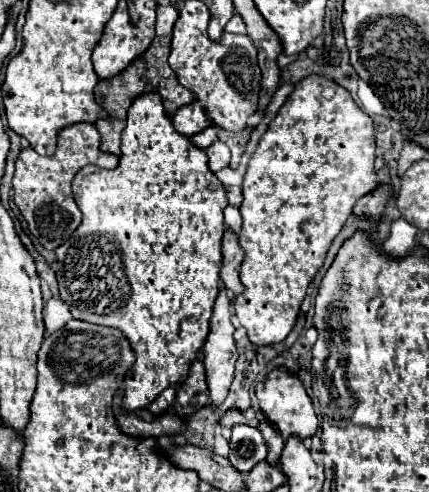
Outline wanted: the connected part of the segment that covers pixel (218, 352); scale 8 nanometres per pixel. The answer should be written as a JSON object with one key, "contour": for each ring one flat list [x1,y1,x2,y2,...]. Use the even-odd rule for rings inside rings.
{"contour":[[220,286,210,320,210,334,204,344,204,366,212,404,220,404,232,384,234,364,238,358,234,330,232,300,226,296,226,288]]}

